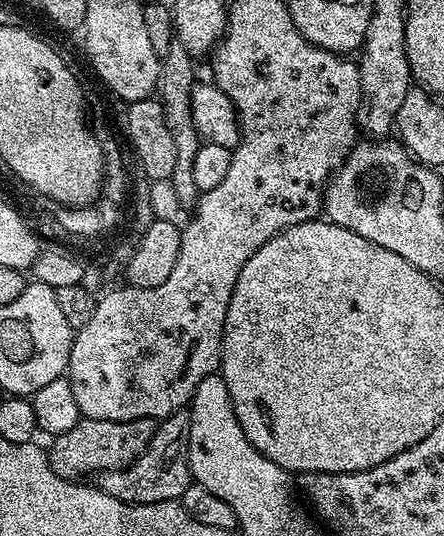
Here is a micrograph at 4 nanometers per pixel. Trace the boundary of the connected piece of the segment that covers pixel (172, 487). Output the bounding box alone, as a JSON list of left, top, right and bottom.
[94,409,193,504]

